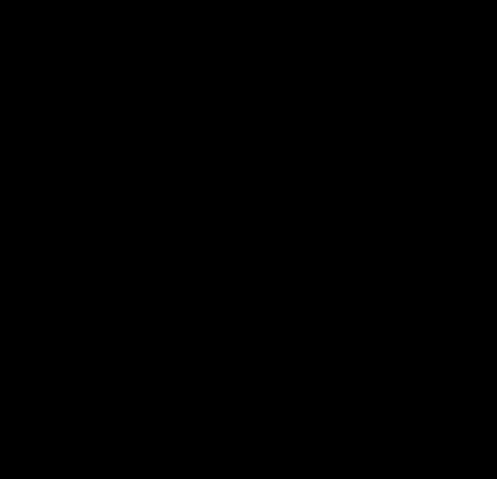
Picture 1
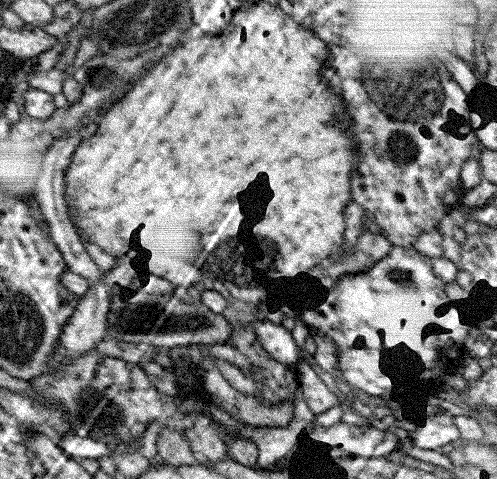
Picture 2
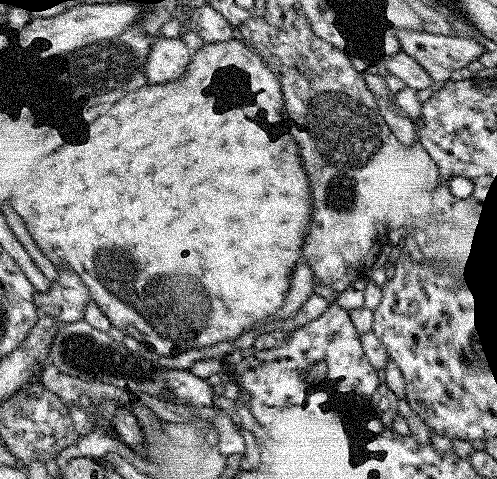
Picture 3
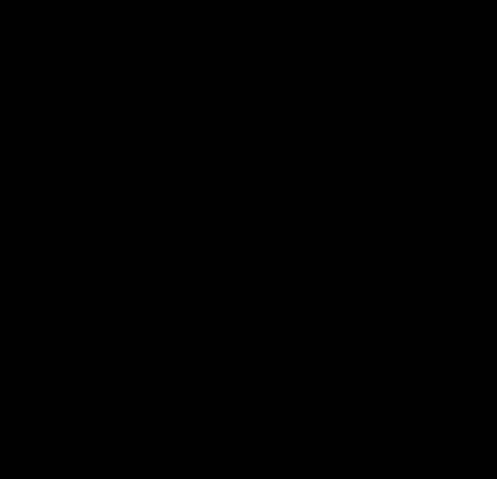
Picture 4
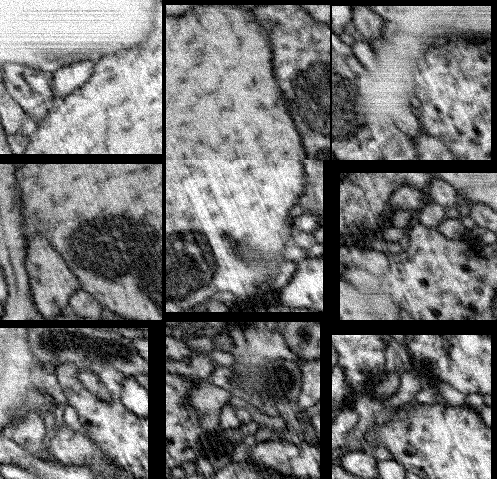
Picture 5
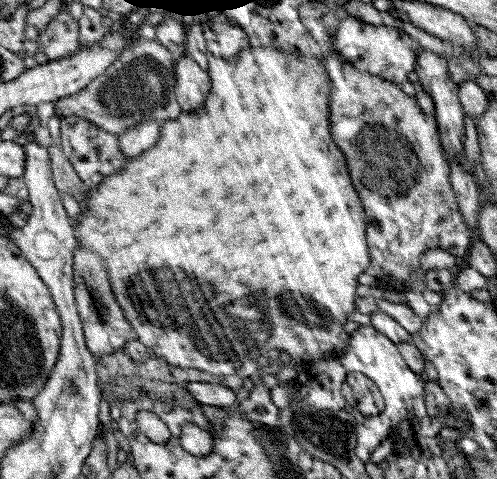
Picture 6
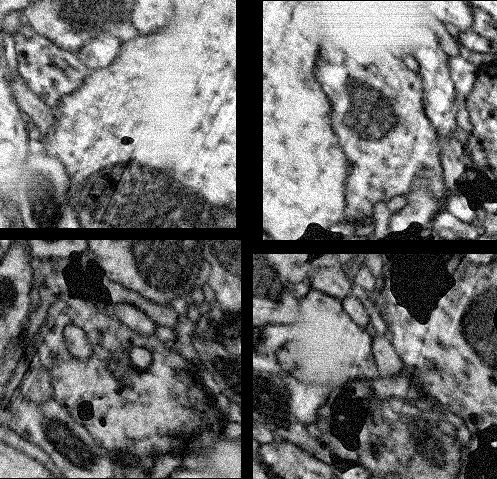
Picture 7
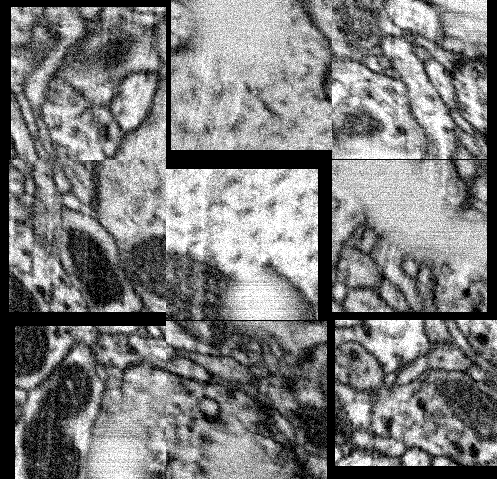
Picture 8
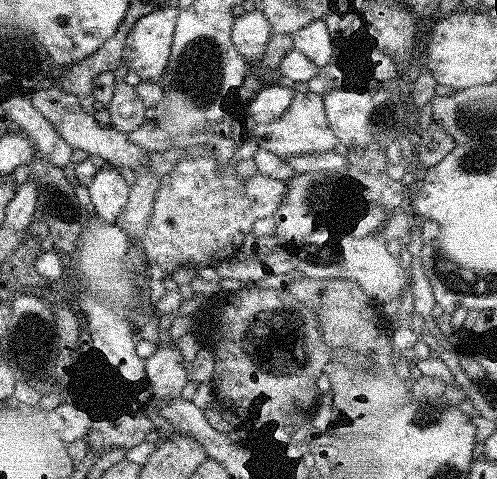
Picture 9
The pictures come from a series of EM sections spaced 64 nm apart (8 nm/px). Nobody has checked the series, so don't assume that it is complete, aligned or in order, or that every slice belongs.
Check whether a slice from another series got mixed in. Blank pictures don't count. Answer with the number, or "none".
9

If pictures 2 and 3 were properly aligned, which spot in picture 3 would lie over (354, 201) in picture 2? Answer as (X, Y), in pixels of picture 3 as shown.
(296, 259)

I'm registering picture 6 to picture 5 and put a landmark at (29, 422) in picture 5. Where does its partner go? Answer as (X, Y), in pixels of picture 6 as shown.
(93, 469)

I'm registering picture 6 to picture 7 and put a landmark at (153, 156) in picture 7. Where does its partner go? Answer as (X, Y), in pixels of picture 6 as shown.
(205, 259)

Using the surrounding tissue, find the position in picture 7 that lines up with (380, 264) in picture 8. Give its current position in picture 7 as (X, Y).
(344, 275)

